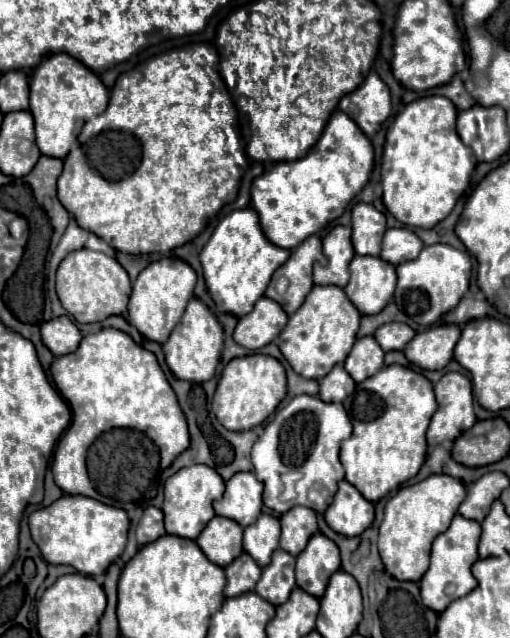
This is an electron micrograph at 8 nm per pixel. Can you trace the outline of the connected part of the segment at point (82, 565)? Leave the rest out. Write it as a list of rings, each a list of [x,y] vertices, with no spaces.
[[[64,494],[54,504],[30,514],[30,532],[42,556],[50,564],[70,564],[86,576],[104,574],[106,568],[124,552],[128,516],[122,508],[106,506],[88,496]]]

